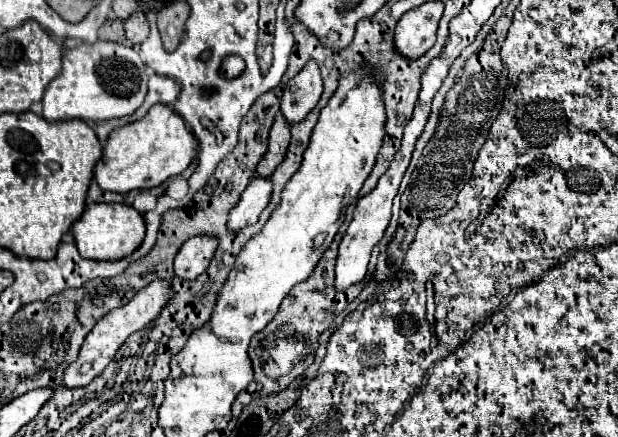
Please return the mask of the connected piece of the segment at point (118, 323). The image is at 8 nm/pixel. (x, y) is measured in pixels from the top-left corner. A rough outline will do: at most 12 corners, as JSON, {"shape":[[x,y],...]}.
{"shape":[[155,280],[105,314],[63,372],[87,386],[119,346],[159,316],[171,284]]}

